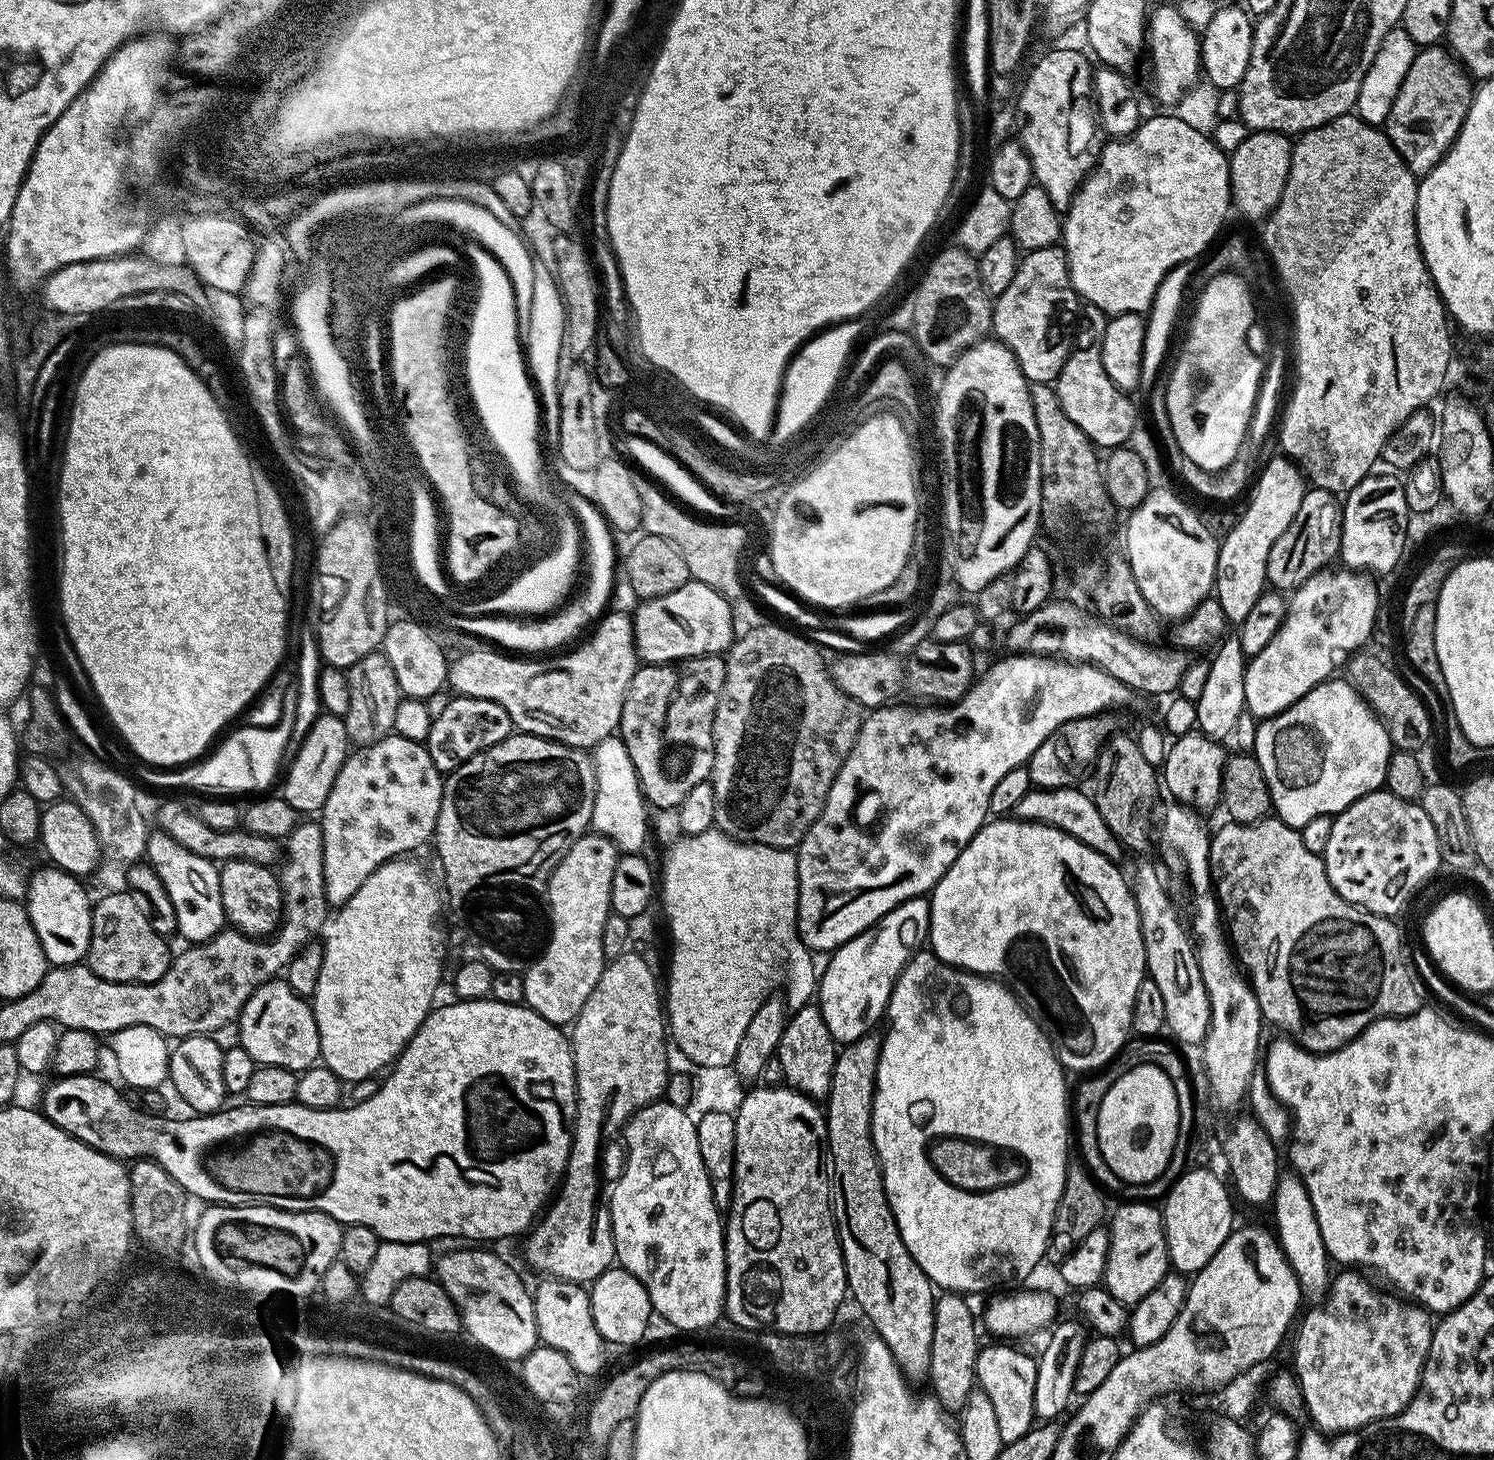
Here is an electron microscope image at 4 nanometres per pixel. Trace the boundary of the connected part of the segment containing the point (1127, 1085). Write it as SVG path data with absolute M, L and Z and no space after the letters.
M1117 1075L1110 1090L1106 1090L1102 1110L1098 1110L1098 1142L1102 1158L1121 1185L1152 1186L1170 1162L1180 1129L1178 1098L1172 1094L1174 1082L1163 1081L1168 1096L1140 1096L1135 1082L1124 1076L1127 1075Z

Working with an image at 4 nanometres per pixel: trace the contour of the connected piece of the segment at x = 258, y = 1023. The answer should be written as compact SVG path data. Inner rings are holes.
M269 978L257 984L238 1014L239 1020L239 1047L245 1048L257 1065L282 1066L299 1074L320 1060L320 1035L311 1003L299 996L287 979Z

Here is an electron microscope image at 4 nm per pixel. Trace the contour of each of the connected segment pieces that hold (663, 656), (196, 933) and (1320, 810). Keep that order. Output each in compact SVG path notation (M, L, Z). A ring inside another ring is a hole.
M689 579L678 590L639 606L641 608L634 612L634 627L636 649L644 664L666 664L687 660L690 656L724 654L734 643L733 605L722 594L697 580Z
M159 830L147 833L146 860L161 880L161 886L165 888L173 904L179 935L184 935L188 942L211 941L212 935L226 924L217 865L186 850L186 846L176 842L170 834Z
M1336 679L1325 680L1277 716L1269 716L1257 723L1260 725L1256 728L1254 755L1260 763L1260 773L1268 783L1272 807L1279 819L1297 830L1304 828L1310 818L1335 817L1358 798L1385 787L1388 759L1394 751L1388 730L1347 679Z

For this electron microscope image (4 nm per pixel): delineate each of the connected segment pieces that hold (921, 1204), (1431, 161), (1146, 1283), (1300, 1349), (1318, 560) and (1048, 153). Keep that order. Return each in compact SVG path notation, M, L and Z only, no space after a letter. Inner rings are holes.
M931 950L917 951L900 972L896 984L892 987L892 996L888 1000L886 1024L888 1033L882 1036L879 1045L880 1059L876 1063L875 1091L872 1094L872 1145L880 1159L880 1174L884 1180L884 1194L888 1206L896 1219L898 1234L910 1250L914 1262L922 1266L929 1280L937 1289L948 1294L969 1294L968 1292L988 1292L991 1288L1000 1288L1003 1284L1016 1284L1024 1280L1045 1259L1048 1240L1052 1236L1052 1223L1056 1217L1056 1207L1062 1198L1070 1157L1068 1157L1068 1132L1070 1136L1070 1084L1064 1081L1066 1069L1056 1055L1055 1047L1048 1038L1048 1033L1036 1023L1031 1014L1023 1008L1015 994L999 979L989 978L975 972L953 968L951 964L936 957ZM915 1104L929 1104L932 1113L928 1116L929 1137L960 1136L964 1140L979 1140L1003 1148L1013 1154L1019 1154L1026 1161L1026 1171L1017 1184L1008 1184L1005 1188L995 1188L993 1192L967 1192L954 1187L946 1178L934 1170L928 1160L924 1128L918 1121L912 1120L912 1107Z
M1424 46L1417 51L1386 121L1388 140L1417 178L1427 176L1452 149L1468 117L1473 95L1473 77L1447 47Z
M1152 1204L1122 1205L1113 1216L1111 1213L1110 1235L1112 1242L1106 1260L1103 1287L1121 1304L1135 1306L1170 1272L1168 1239L1164 1233L1161 1209Z
M1344 1270L1340 1277L1331 1281L1330 1287L1327 1289L1328 1301L1321 1308L1312 1308L1299 1321L1300 1333L1296 1336L1296 1368L1294 1367L1294 1375L1300 1386L1300 1394L1302 1397L1303 1407L1308 1407L1308 1412L1312 1415L1314 1423L1318 1424L1325 1433L1339 1434L1341 1432L1351 1432L1357 1428L1363 1428L1367 1425L1377 1423L1381 1418L1389 1416L1397 1416L1404 1410L1404 1405L1412 1399L1413 1393L1408 1388L1416 1391L1416 1387L1412 1385L1412 1376L1408 1376L1408 1368L1412 1368L1412 1360L1416 1360L1416 1348L1412 1348L1412 1352L1404 1352L1404 1340L1400 1340L1400 1336L1392 1336L1392 1340L1380 1340L1380 1344L1368 1344L1368 1340L1372 1340L1372 1336L1368 1336L1368 1332L1364 1332L1364 1296L1376 1296L1379 1287L1375 1283L1367 1280L1364 1276L1359 1276L1359 1271ZM1396 1340L1400 1340L1400 1356L1388 1356L1388 1352L1384 1352L1384 1344L1392 1344L1392 1348L1396 1348Z
M1309 487L1290 526L1274 542L1268 558L1267 583L1276 590L1302 587L1316 572L1323 572L1340 555L1342 504L1337 493L1325 488Z
M1057 47L1057 52L1048 52L1032 68L1024 89L1020 92L1020 112L1024 115L1024 137L1022 143L1024 151L1028 153L1032 163L1032 175L1035 183L1050 194L1050 202L1054 202L1057 212L1064 214L1071 209L1078 189L1083 185L1086 177L1093 171L1094 156L1088 151L1098 136L1098 113L1094 99L1092 78L1094 64L1091 59L1080 53L1079 47Z

